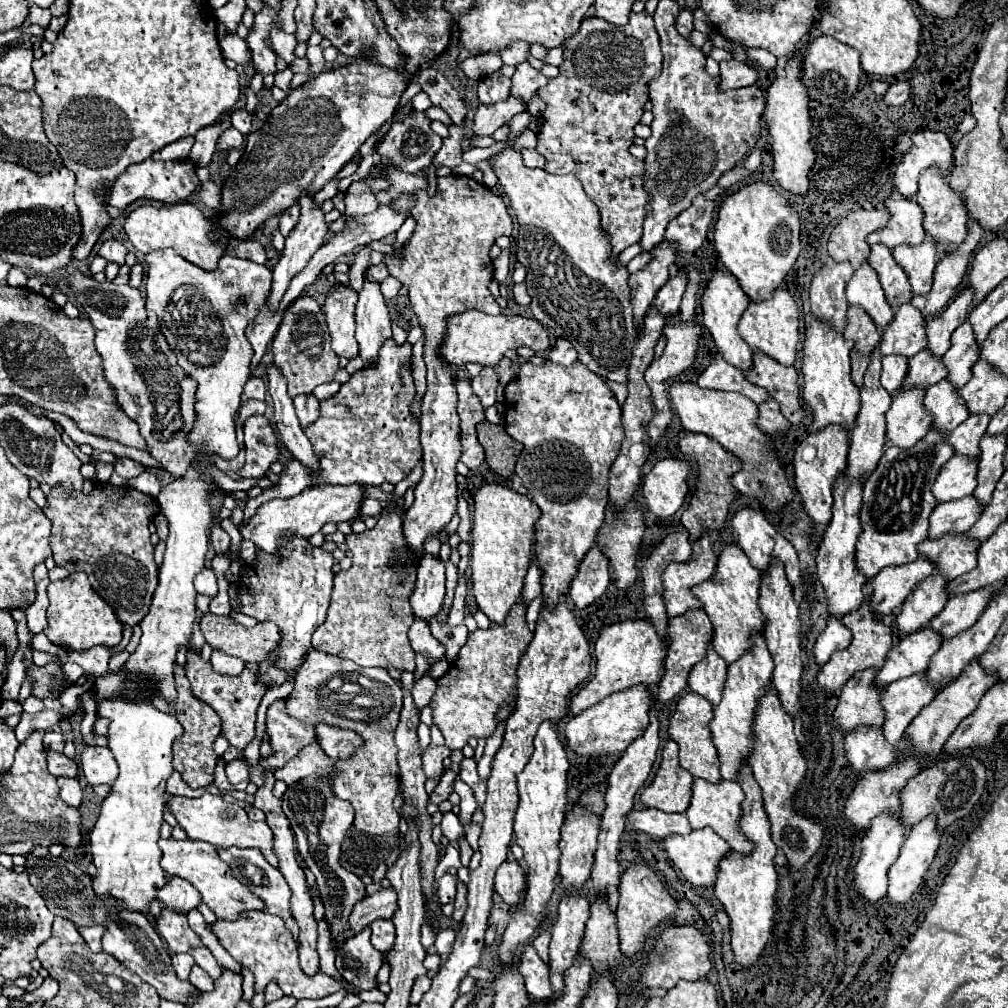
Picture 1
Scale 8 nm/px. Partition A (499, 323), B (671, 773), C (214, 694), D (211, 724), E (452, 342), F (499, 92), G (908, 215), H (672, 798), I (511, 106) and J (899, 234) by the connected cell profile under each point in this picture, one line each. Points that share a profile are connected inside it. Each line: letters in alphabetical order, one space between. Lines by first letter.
A E
B H
C
D
F
G J
I

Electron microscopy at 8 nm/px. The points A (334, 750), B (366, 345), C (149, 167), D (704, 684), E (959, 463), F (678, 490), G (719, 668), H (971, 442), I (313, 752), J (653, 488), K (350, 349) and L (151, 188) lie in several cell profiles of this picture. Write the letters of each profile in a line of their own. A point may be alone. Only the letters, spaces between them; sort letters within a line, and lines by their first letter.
A
B
C L
D G
E
F J
H
I
K

